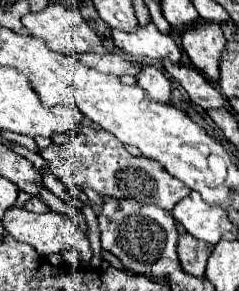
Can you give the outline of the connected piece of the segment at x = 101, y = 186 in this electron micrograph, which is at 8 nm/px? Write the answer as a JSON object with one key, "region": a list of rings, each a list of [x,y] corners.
{"region":[[[82,125],[80,131],[66,143],[52,143],[50,147],[38,149],[38,153],[46,159],[48,169],[54,173],[64,189],[94,189],[100,197],[134,199],[142,205],[158,205],[166,211],[172,211],[176,203],[188,197],[192,191],[182,181],[174,179],[156,161],[150,161],[146,157],[132,157],[112,133],[96,129],[92,125]]]}

